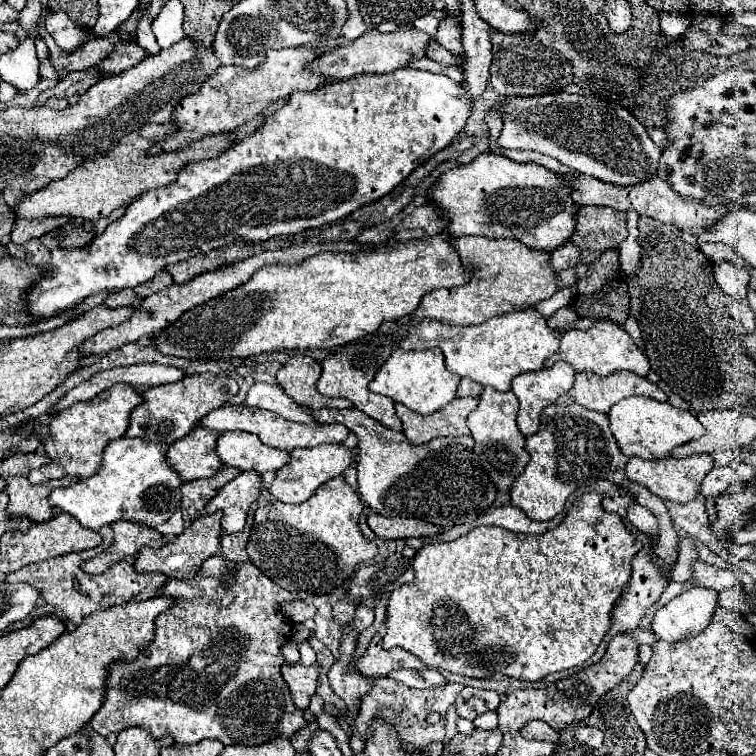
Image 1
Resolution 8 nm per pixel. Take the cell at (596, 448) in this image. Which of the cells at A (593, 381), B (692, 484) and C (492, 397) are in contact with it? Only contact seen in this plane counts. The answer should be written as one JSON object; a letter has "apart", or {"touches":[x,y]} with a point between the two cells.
{"A":{"touches":[583,406]},"B":{"touches":[625,466]},"C":{"touches":[524,467]}}

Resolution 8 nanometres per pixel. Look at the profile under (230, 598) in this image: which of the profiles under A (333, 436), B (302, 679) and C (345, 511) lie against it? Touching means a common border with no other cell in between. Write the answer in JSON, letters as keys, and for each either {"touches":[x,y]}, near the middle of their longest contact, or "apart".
{"A":"apart","B":{"touches":[289,690]},"C":{"touches":[272,579]}}

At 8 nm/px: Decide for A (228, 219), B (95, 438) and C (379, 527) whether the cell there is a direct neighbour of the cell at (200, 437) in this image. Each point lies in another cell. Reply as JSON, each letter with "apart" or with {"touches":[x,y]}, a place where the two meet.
{"A":"apart","B":"apart","C":"apart"}

